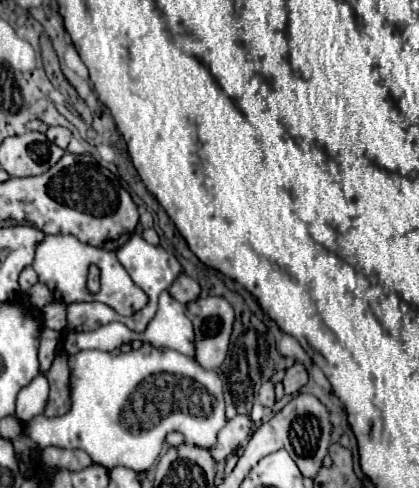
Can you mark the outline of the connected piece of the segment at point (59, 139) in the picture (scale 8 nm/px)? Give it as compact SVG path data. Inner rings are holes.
M52 126L52 128L48 128L46 136L48 136L48 140L50 140L50 142L58 144L58 146L60 146L60 148L64 148L64 150L66 150L66 146L68 146L70 138L72 138L70 130L68 130L68 128L62 128L62 126Z

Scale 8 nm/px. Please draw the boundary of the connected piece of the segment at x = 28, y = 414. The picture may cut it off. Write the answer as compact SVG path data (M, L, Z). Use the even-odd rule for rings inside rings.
M40 374L40 376L36 376L36 380L32 380L32 384L24 386L18 392L14 418L26 426L28 420L32 420L44 412L46 402L48 402L48 380L44 374Z

